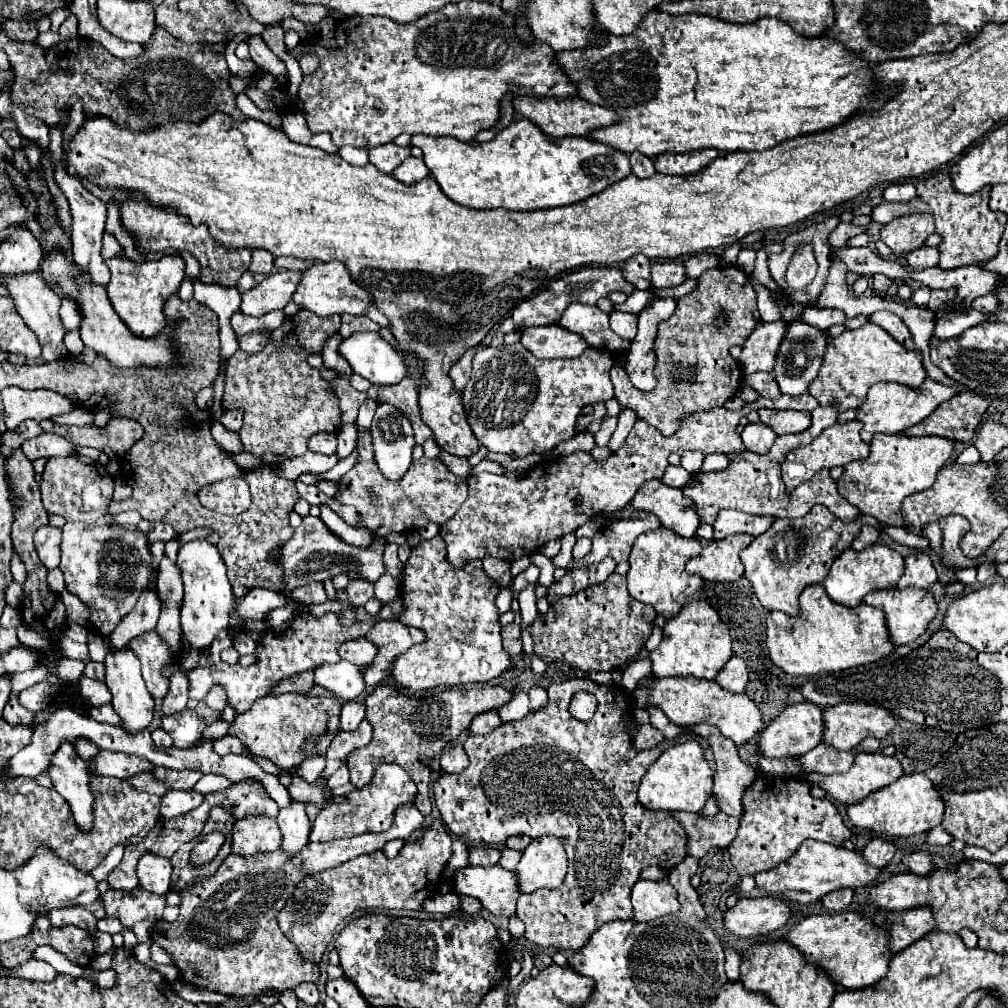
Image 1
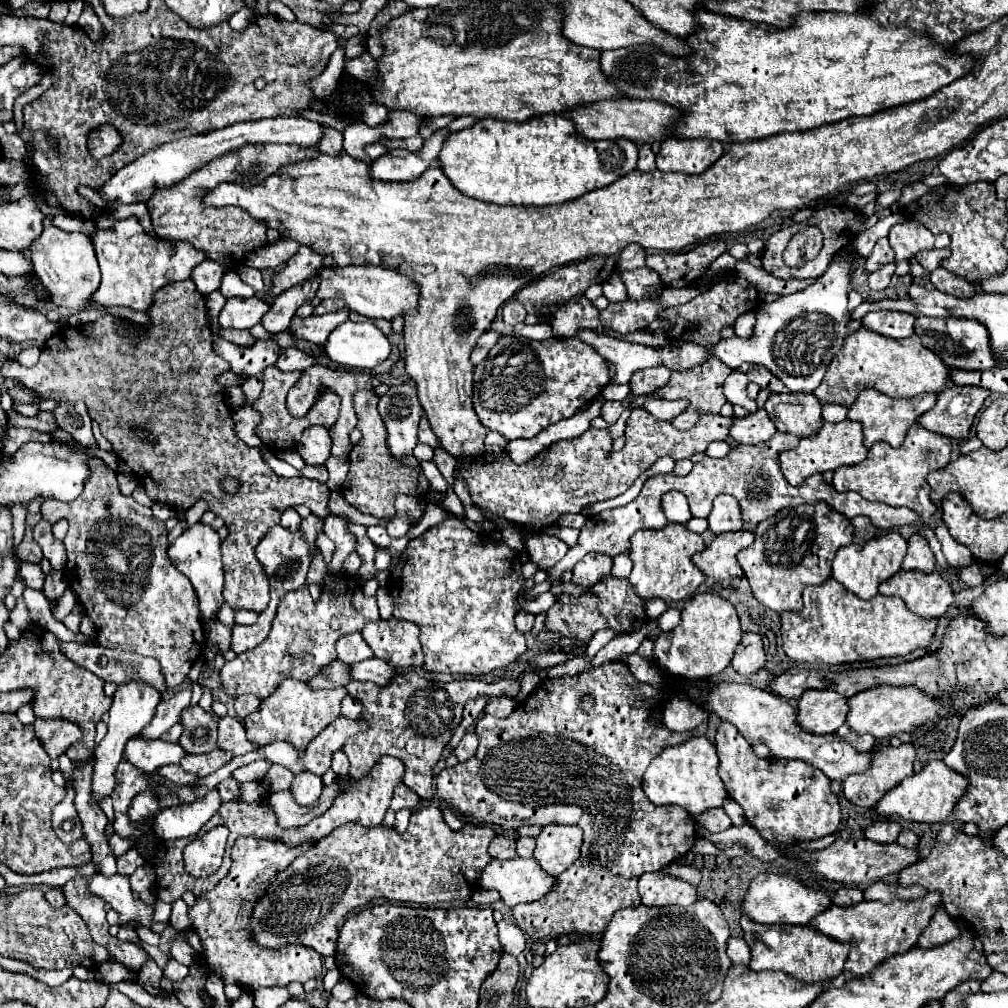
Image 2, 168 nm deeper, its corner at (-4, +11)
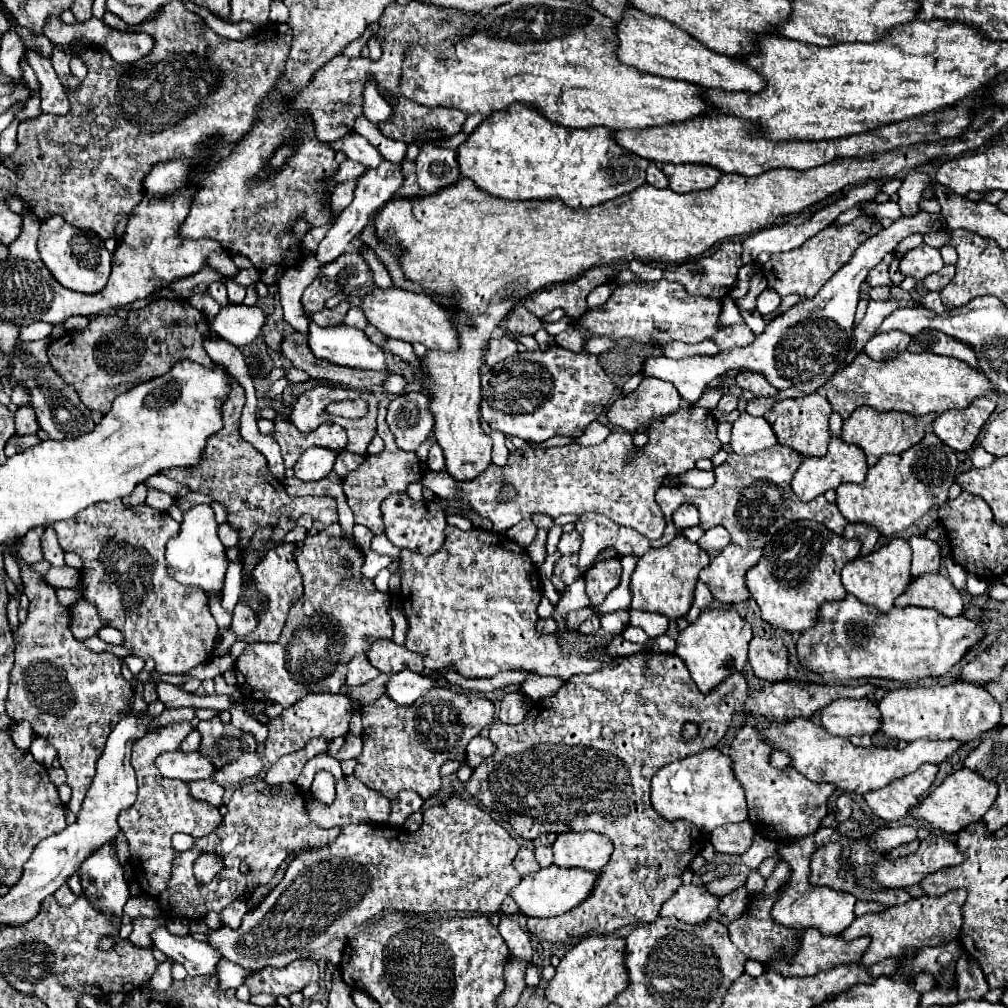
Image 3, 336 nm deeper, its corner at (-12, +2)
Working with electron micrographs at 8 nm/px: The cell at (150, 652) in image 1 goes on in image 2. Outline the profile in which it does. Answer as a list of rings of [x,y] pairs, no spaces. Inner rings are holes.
[[[90,458],[90,472],[90,482],[86,482],[84,492],[74,502],[44,500],[40,506],[42,518],[46,518],[50,524],[64,518],[70,524],[64,538],[64,546],[68,552],[66,576],[76,590],[86,614],[96,624],[98,644],[104,648],[130,650],[142,656],[156,658],[162,666],[168,688],[176,688],[184,682],[188,670],[206,648],[198,596],[194,594],[190,580],[182,572],[174,570],[174,564],[170,562],[170,558],[166,558],[166,524],[154,518],[152,510],[140,506],[132,496],[120,494],[116,472],[110,470],[100,458]]]

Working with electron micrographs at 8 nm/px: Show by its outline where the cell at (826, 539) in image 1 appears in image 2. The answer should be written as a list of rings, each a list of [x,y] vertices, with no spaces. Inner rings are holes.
[[[824,502],[794,506],[780,510],[774,518],[758,524],[754,544],[738,552],[738,564],[750,582],[754,598],[766,608],[782,612],[802,610],[802,590],[822,584],[832,574],[832,560],[838,548],[852,544],[850,520],[840,514],[830,514]]]

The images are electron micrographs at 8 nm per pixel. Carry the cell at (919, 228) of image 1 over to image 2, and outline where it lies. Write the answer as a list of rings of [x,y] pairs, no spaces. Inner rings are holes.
[[[904,220],[890,230],[890,246],[896,260],[910,260],[922,250],[934,250],[934,234],[916,220]]]

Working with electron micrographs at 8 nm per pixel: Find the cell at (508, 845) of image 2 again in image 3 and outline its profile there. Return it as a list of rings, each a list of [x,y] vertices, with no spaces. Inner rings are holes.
[[[520,847],[518,855],[514,857],[514,869],[520,873],[520,875],[528,875],[528,873],[534,873],[538,871],[538,863],[534,859],[534,851],[526,849],[526,847]]]

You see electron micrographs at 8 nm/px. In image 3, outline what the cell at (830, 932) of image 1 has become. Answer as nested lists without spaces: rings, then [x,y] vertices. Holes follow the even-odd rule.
[[[956,889],[956,891],[950,891],[942,897],[918,897],[918,899],[912,899],[904,905],[894,905],[894,907],[888,907],[880,913],[870,913],[870,915],[862,915],[862,917],[856,917],[852,921],[850,927],[846,927],[846,931],[842,931],[842,939],[844,941],[854,941],[858,937],[864,937],[868,935],[872,939],[870,947],[866,949],[864,957],[862,957],[862,963],[864,967],[872,967],[884,959],[890,959],[890,957],[902,957],[906,949],[920,949],[920,947],[936,947],[936,945],[946,945],[954,939],[958,939],[958,933],[960,933],[960,927],[962,927],[962,903],[966,899],[966,891],[964,889]]]

